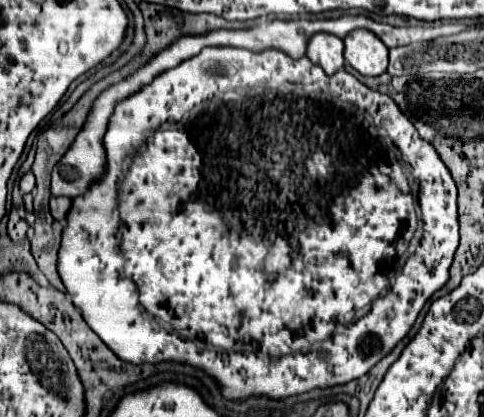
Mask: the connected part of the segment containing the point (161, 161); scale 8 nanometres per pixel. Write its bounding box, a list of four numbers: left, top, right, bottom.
[59,47,459,399]

